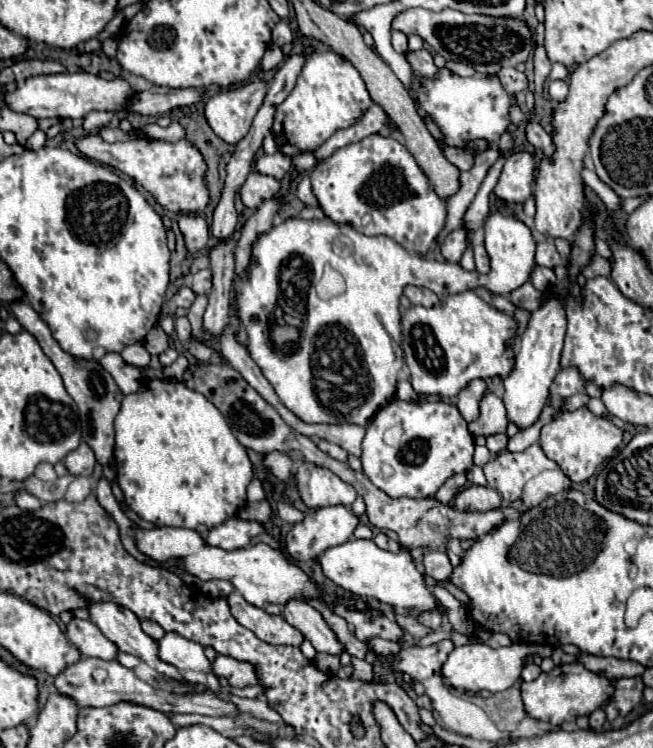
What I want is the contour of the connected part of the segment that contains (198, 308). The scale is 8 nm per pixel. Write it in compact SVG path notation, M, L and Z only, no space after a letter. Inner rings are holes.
M197 295L195 303L191 305L189 313L187 313L187 319L193 327L193 337L199 339L199 341L209 341L207 335L203 335L203 311L207 307L207 297L205 295Z

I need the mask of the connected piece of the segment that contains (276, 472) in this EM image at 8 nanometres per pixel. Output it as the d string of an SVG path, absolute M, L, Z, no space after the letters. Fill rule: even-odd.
M277 451L271 455L265 455L263 465L271 471L269 477L273 477L273 479L279 479L285 483L291 477L291 459L287 455L279 455Z

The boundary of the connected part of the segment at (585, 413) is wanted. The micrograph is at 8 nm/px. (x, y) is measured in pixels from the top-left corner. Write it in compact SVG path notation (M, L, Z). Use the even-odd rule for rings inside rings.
M581 407L573 413L557 413L553 421L543 427L539 441L547 457L557 461L571 481L581 483L589 479L595 469L603 463L603 459L611 457L613 451L623 443L623 431L611 421L595 417L587 407Z

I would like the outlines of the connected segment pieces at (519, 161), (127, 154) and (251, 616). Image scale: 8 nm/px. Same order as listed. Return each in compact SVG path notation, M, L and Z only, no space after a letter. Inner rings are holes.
M517 151L509 155L495 187L495 195L509 205L523 203L533 193L535 167L535 157L527 151Z
M85 135L75 139L75 147L85 157L111 165L117 171L123 171L125 175L133 177L167 211L183 209L183 213L197 213L197 211L203 211L209 201L209 191L203 183L207 165L201 153L187 139L181 139L177 143L165 143L165 141L157 141L149 137L139 137L125 143L107 143L103 141L101 135Z
M233 591L229 597L229 607L233 617L247 629L251 629L261 641L271 645L293 645L299 647L305 637L301 631L291 627L283 615L269 615L267 611L247 603L237 591Z

